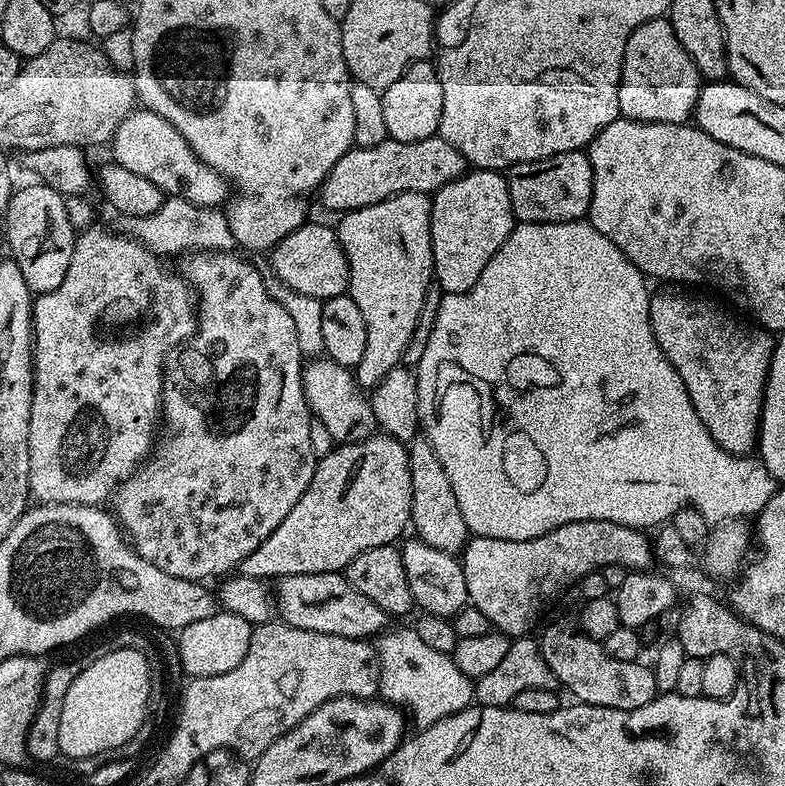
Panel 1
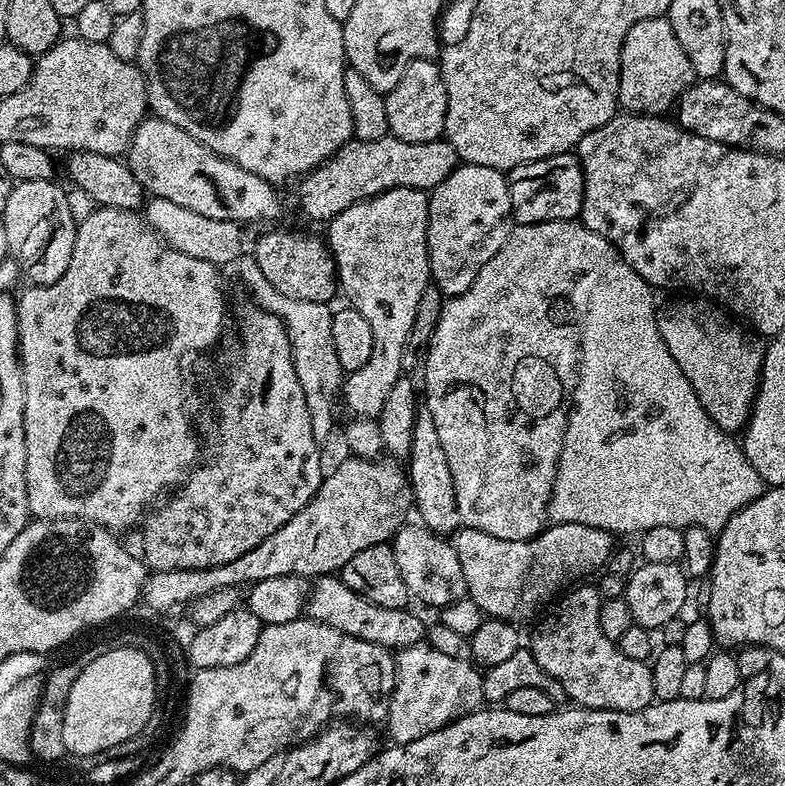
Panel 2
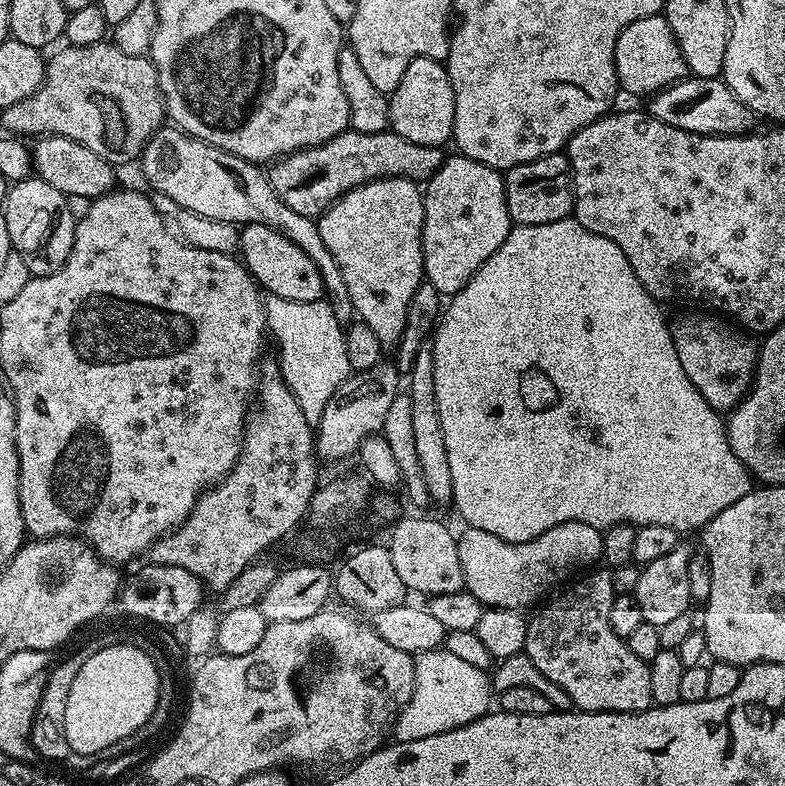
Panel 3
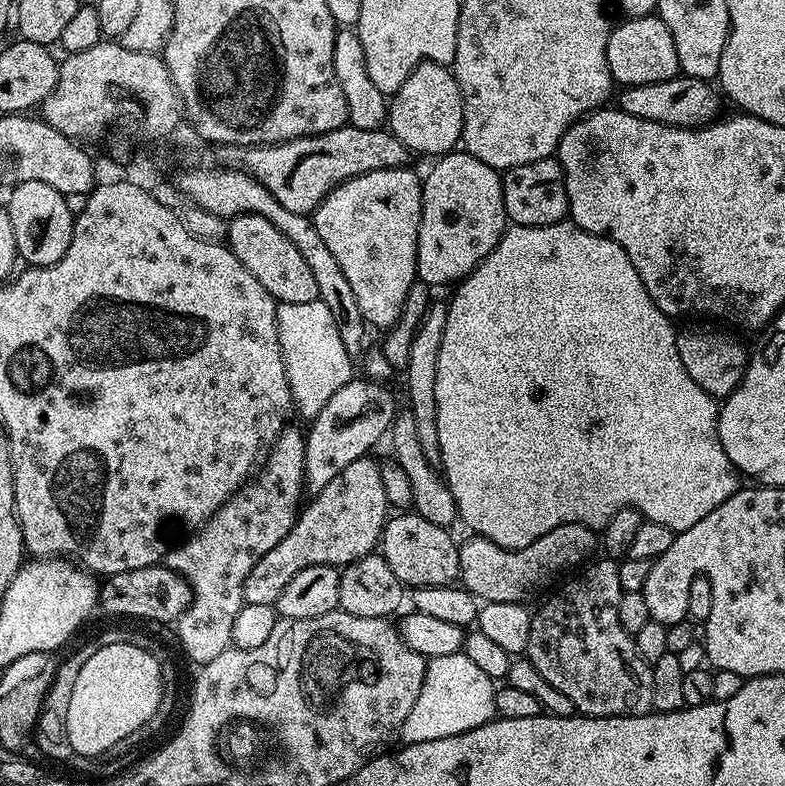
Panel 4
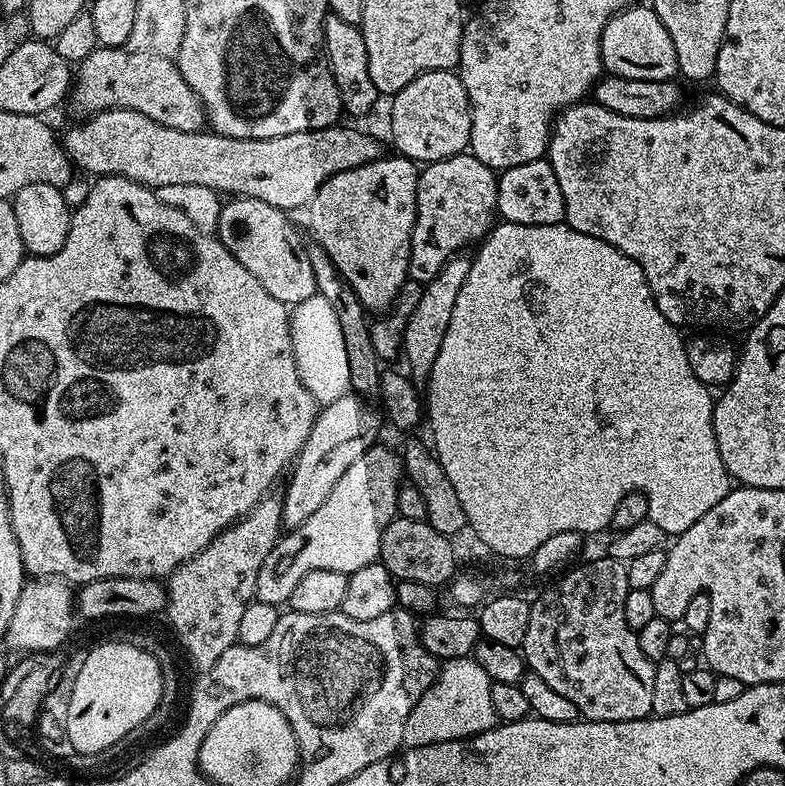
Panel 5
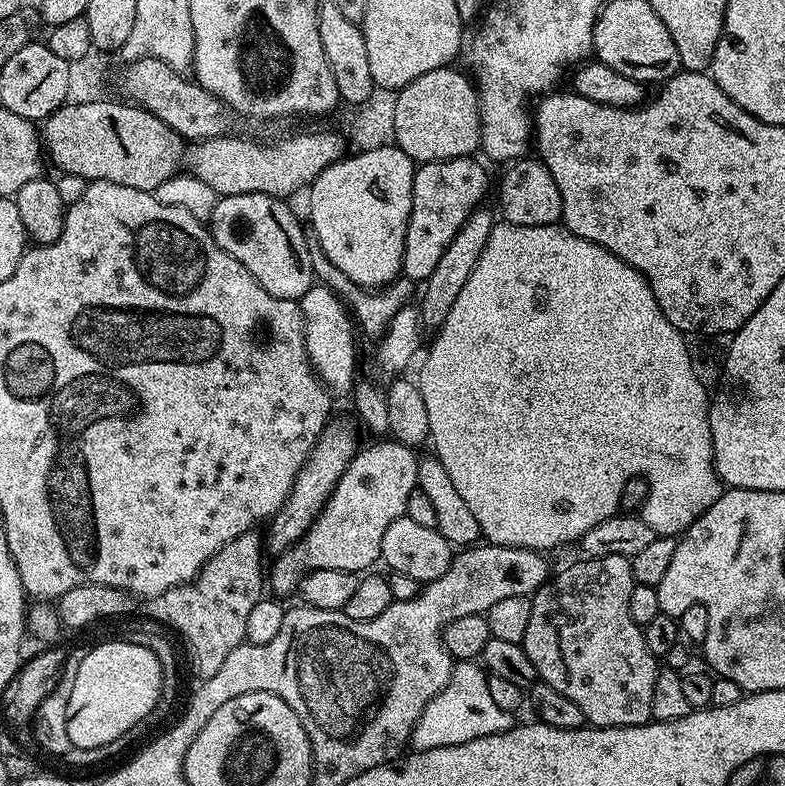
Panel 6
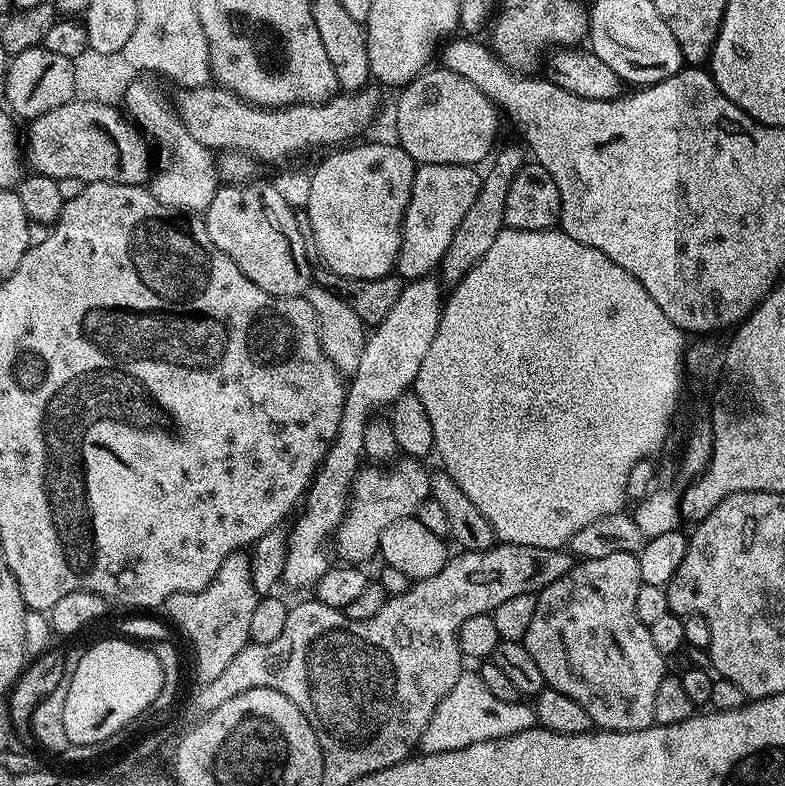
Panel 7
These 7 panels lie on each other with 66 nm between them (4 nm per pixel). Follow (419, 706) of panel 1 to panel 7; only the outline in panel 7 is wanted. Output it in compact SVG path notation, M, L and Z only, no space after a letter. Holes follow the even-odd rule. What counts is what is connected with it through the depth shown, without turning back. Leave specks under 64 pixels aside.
M465 671L454 682L450 694L438 702L418 745L424 754L442 754L450 750L462 750L462 746L474 746L474 742L490 742L503 736L513 736L522 730L537 727L536 713L531 703L507 704L502 698L494 698L486 690L486 682L475 671Z

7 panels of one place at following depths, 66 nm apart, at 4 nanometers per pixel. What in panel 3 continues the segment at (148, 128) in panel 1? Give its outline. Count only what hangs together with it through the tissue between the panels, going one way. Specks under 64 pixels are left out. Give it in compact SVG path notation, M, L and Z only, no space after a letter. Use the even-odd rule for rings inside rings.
M161 126L144 144L144 150L138 157L138 165L148 179L149 189L158 194L166 194L166 198L178 202L186 210L194 210L194 214L202 214L202 218L214 218L218 222L243 226L245 224L261 224L278 230L314 266L318 266L318 274L322 274L322 286L328 305L334 310L334 318L347 326L353 323L354 313L350 302L350 290L346 290L346 281L342 279L342 270L338 270L338 262L334 262L334 254L326 250L326 242L322 242L320 225L306 214L297 214L274 194L274 186L270 186L267 171L251 160L243 160L213 144L207 144L181 132L175 126Z

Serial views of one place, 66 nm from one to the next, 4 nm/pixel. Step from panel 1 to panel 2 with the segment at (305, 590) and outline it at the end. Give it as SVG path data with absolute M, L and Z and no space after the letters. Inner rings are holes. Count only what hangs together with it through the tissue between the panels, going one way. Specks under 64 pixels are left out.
M336 574L321 576L311 585L306 612L311 619L342 630L342 634L362 638L362 642L374 642L389 650L419 644L426 636L426 620L415 616L412 610L378 606L378 602L370 602L370 598L362 598L362 594L350 590L350 586Z

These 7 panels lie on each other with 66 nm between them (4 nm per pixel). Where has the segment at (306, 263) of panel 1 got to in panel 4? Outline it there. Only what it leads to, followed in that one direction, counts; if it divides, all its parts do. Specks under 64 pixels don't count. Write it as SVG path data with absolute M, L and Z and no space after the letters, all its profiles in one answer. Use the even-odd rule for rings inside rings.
M247 212L241 216L233 216L226 224L226 243L232 252L266 286L266 290L281 304L293 304L294 302L314 302L318 298L318 286L314 283L314 274L310 274L310 266L298 254L298 246L282 234L264 216L253 212Z

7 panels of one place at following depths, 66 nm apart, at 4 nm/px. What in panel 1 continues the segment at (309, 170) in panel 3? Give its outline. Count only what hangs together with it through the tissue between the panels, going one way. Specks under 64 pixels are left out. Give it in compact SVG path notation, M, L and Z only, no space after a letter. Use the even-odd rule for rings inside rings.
M439 134L422 138L422 142L398 142L387 140L378 146L353 147L338 162L334 170L318 189L318 204L328 212L343 214L382 202L391 196L407 192L426 192L435 194L442 186L454 182L469 171L470 165L462 153L454 150Z

